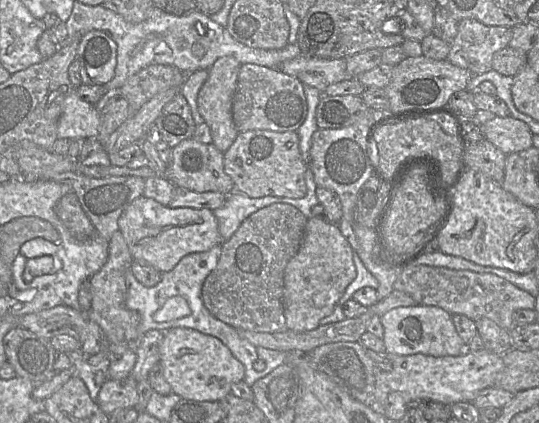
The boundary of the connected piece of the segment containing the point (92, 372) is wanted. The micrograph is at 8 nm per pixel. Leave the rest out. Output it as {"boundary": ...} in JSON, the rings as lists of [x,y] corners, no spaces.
{"boundary":[[[77,350],[67,354],[75,375],[83,381],[90,398],[97,403],[100,388],[107,380],[110,364],[109,352],[103,351],[96,355],[86,356],[80,350]]]}

